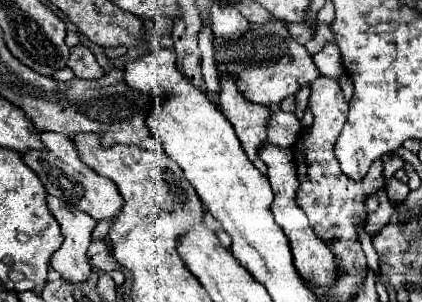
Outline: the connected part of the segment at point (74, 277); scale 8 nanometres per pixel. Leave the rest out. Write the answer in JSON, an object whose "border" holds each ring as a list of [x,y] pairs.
{"border":[[[48,194],[46,200],[64,236],[62,246],[52,254],[50,264],[68,282],[82,282],[92,274],[92,268],[88,266],[88,260],[86,260],[86,250],[88,250],[96,220],[90,218],[90,214],[80,212],[76,206],[70,206],[68,202],[62,202],[52,194]]]}

